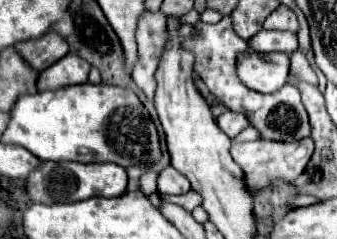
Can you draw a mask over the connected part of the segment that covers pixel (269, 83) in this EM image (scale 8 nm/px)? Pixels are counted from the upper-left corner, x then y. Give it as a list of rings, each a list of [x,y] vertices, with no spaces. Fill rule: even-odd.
[[[249,48],[237,60],[237,76],[247,88],[271,94],[289,80],[289,56],[283,52],[259,54]]]

